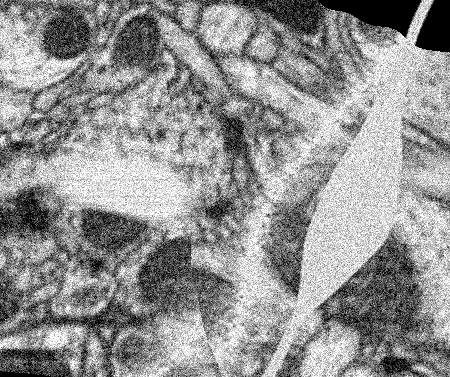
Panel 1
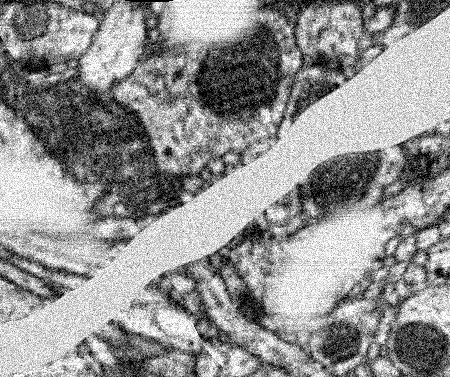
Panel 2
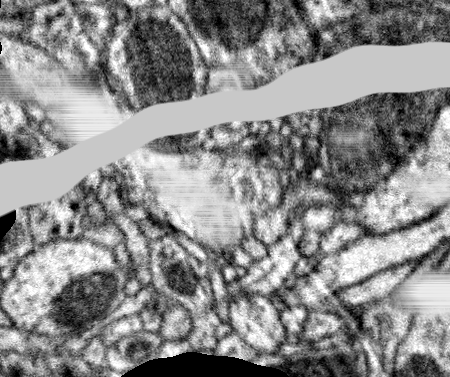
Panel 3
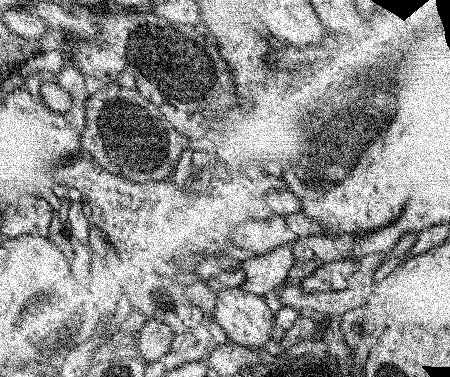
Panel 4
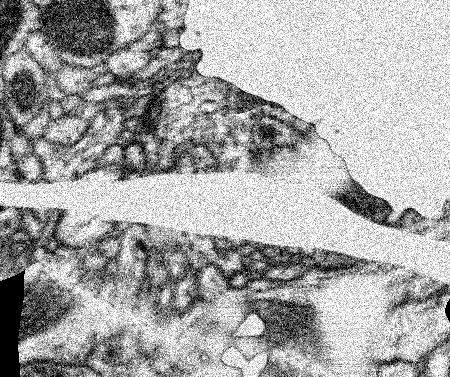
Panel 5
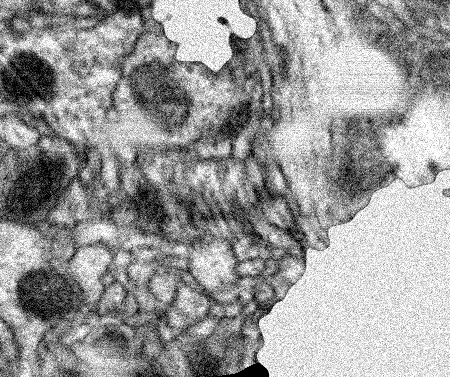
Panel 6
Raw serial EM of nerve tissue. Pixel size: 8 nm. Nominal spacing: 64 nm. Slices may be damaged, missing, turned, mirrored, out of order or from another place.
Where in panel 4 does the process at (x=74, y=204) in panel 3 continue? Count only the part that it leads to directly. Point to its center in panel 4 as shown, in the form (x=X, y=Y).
(x=28, y=214)

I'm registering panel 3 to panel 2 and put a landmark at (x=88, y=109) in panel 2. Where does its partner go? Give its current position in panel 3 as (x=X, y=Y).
(x=380, y=28)

